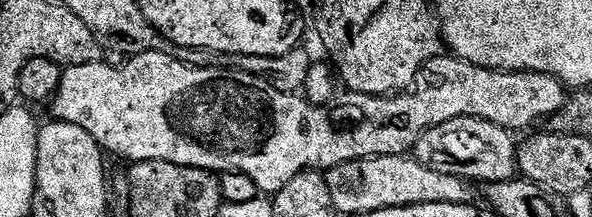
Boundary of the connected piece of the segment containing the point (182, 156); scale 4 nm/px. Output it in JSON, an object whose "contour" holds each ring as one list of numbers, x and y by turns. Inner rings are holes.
{"contour":[[155,48,145,51,144,54,132,55,132,57,125,60,125,63,122,64,121,70,117,66,108,66,107,63,101,61,102,60,84,62,78,66,66,65,64,69,62,69,61,82,58,83,57,92,51,99,51,107,53,106,52,117,56,119,56,121,75,124,79,128,83,128,83,132,91,135,106,155,114,154,117,158,126,158,126,163,132,164,135,162,163,160,164,162,179,164,187,168,211,170,218,176,223,174,243,174,257,187,262,195,266,194,265,196,278,194,283,188,283,184,287,184,287,180,293,180,295,176,302,174,305,170,328,172,331,168,335,168,339,164,347,164,348,162,363,160,364,158,382,158,383,156,395,156,396,154,408,155,410,151,412,151,415,143,419,140,419,136,423,136,423,132,427,132,439,124,447,124,447,120,455,120,456,118,482,118,510,132,518,132,517,130,525,129,525,131,528,131,530,128,533,128,528,128,528,126,533,126,536,122,544,123,551,115,564,108,567,97,567,87,565,83,550,74,540,74,539,72,531,72,530,70,510,70,508,72,504,70,488,70,486,66,476,66,470,62,463,61,462,58,452,56,432,58,430,62,417,73,416,78,413,79,412,87,408,92,398,92,384,98,371,96,370,94,341,92,333,97,330,102,324,102,321,106,313,105,296,93,284,94,281,90,276,90,273,86,269,86,266,82,262,82,261,79,250,74,235,72,234,70,212,70,211,68,188,66,185,63,181,63,179,59,173,59,171,56,165,55]]}

